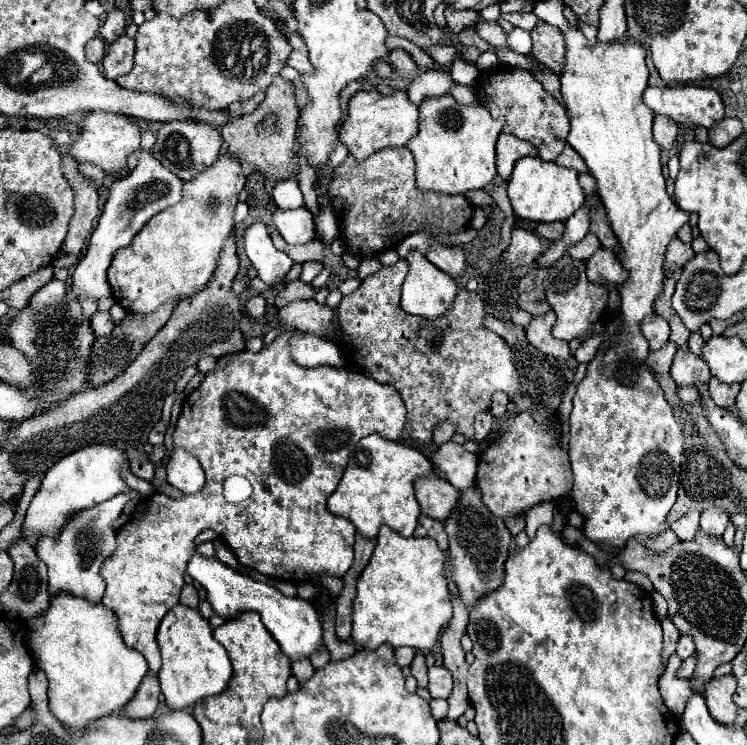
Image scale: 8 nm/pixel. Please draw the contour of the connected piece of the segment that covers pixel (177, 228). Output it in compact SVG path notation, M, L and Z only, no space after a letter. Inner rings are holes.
M220 157L206 171L198 173L194 179L184 183L182 199L174 207L166 207L142 227L142 231L132 239L128 247L118 251L108 269L108 281L116 303L132 313L152 313L166 301L182 301L198 293L212 277L224 241L234 231L234 209L238 203L238 193L244 189L246 177L238 159Z

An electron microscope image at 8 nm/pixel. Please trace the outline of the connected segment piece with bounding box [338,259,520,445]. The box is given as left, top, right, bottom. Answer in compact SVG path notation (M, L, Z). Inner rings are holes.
M400 259L392 267L382 267L374 275L366 277L354 293L342 297L338 305L338 323L342 327L340 347L346 355L364 351L364 359L356 365L372 379L380 383L388 383L398 389L408 411L408 423L404 431L406 441L420 443L420 445L430 443L436 423L444 419L450 419L452 423L456 423L456 431L462 433L466 439L474 439L474 429L472 429L474 417L478 411L484 411L490 407L492 393L504 391L508 393L508 397L512 397L520 391L514 353L510 351L510 347L502 337L498 337L496 333L488 331L482 325L482 319L484 319L482 299L478 293L472 293L468 289L456 295L452 309L442 319L428 321L428 319L420 319L404 313L400 309L400 289L406 273L408 273L408 263Z

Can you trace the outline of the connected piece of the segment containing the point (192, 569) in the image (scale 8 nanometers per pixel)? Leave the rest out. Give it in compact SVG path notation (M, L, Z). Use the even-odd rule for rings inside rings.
M194 553L194 557L188 563L188 575L196 579L208 591L208 601L212 603L218 615L232 619L234 615L240 615L242 611L258 611L262 615L262 623L280 643L282 651L286 653L290 661L300 659L300 657L310 657L314 651L320 649L322 627L320 627L318 613L312 607L312 603L300 597L284 597L276 587L254 581L252 577L236 573L234 569L226 567L218 559L206 559L198 553Z

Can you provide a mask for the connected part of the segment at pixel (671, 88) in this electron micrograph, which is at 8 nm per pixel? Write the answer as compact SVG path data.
M668 85L668 87L646 87L644 95L642 95L644 103L656 113L656 115L664 115L670 117L672 121L676 121L678 125L702 125L706 129L710 129L714 123L724 119L724 105L720 95L714 89L706 89L706 87L696 87L696 85Z

